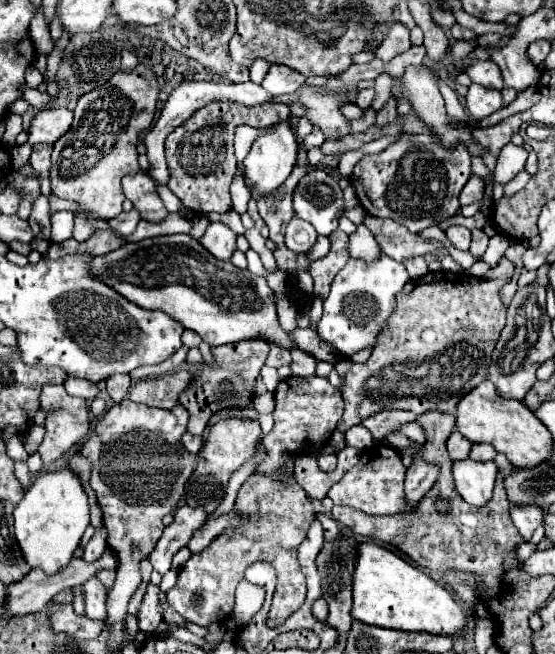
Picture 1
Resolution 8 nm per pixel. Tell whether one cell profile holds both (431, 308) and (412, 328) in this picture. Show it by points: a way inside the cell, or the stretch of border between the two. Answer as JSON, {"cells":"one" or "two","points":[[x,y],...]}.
{"cells":"one","points":[[417,314]]}

